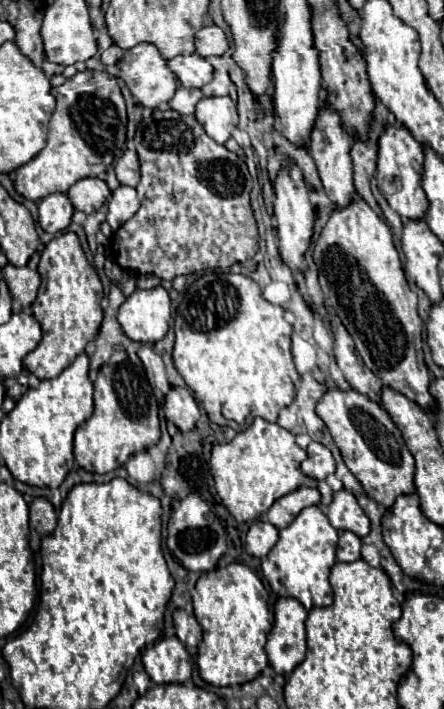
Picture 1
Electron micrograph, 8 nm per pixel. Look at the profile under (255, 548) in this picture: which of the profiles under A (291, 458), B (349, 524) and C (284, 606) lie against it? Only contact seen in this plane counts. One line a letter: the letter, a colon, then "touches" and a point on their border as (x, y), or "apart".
A: touches (256, 520)
B: apart
C: apart

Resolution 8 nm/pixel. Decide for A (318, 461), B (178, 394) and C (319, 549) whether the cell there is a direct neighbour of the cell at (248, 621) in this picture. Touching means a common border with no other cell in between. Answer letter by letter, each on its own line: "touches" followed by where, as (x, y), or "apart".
A: apart
B: apart
C: touches (265, 583)

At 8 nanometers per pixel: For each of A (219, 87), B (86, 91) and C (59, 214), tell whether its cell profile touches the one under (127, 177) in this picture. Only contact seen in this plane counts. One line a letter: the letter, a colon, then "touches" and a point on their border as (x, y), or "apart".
A: apart
B: touches (118, 155)
C: apart

